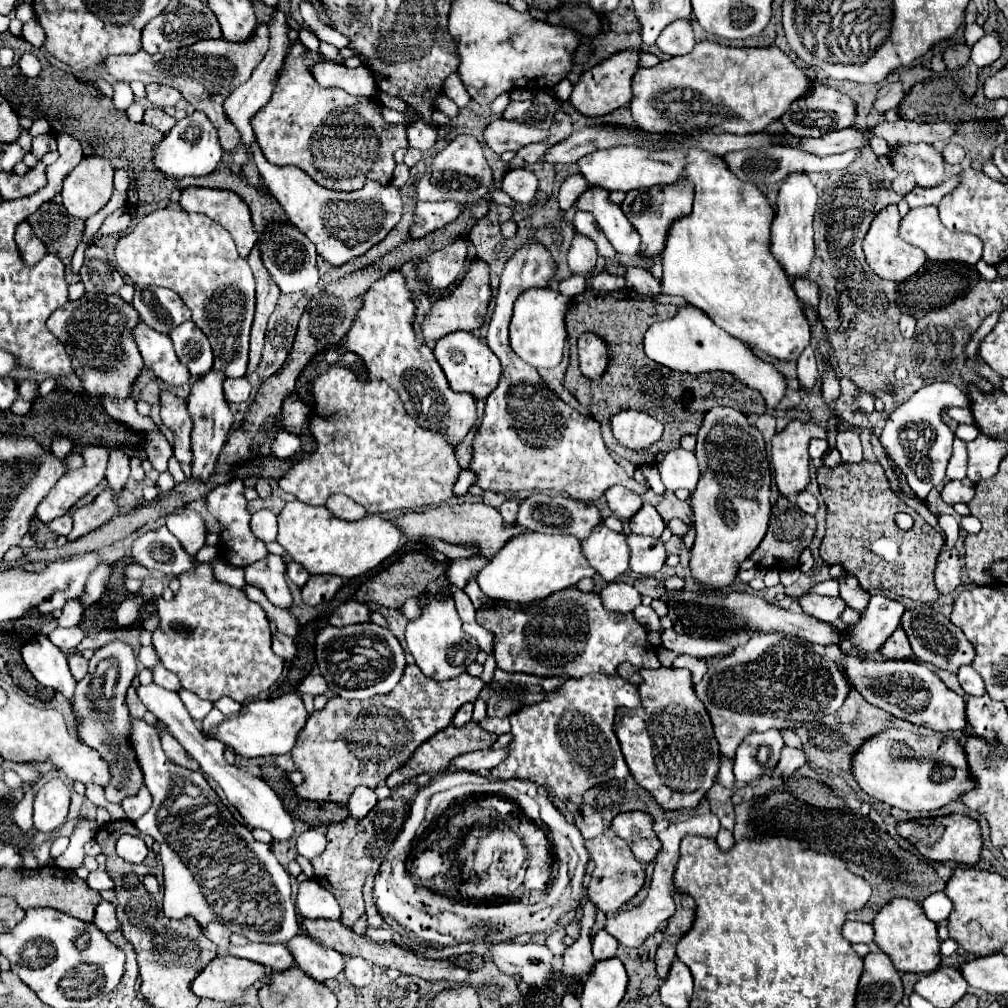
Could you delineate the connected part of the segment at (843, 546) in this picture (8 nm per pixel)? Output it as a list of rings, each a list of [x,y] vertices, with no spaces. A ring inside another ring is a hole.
[[[878,462],[840,464],[836,468],[818,468],[818,486],[826,502],[826,534],[820,544],[820,556],[826,564],[838,564],[846,574],[856,576],[866,592],[888,590],[916,602],[936,602],[940,592],[934,584],[936,558],[942,552],[944,538],[906,506],[888,486],[886,474]],[[906,512],[914,518],[910,530],[896,526],[896,514]]]

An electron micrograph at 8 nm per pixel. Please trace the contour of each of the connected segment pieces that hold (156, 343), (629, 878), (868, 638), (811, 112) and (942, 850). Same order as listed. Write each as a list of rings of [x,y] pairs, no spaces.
[[[140,322],[132,330],[132,336],[142,352],[144,366],[150,368],[162,382],[174,386],[188,382],[190,374],[186,374],[186,368],[178,362],[174,346],[170,344],[170,338],[166,334],[152,332],[150,326]]]
[[[602,834],[602,838],[586,840],[586,848],[590,852],[590,858],[596,862],[596,870],[592,872],[592,882],[588,888],[590,900],[598,906],[602,912],[616,912],[622,904],[626,904],[636,892],[644,886],[644,866],[634,858],[632,850],[622,838],[614,838],[610,834]]]
[[[870,596],[868,606],[860,612],[860,620],[852,626],[838,626],[838,646],[844,656],[858,654],[858,658],[868,658],[868,654],[882,648],[884,640],[898,628],[898,620],[904,606],[886,596]]]
[[[814,82],[814,92],[802,100],[796,100],[790,110],[786,112],[786,116],[782,116],[780,120],[788,132],[796,134],[796,136],[824,136],[826,132],[834,132],[834,130],[844,130],[854,126],[856,122],[856,104],[852,102],[852,98],[836,88],[824,86],[820,82]]]
[[[950,814],[950,816],[936,816],[936,818],[920,818],[920,820],[906,820],[898,822],[898,834],[912,842],[916,850],[936,862],[954,860],[958,864],[974,866],[980,860],[982,852],[982,830],[978,820],[964,816],[964,814]]]

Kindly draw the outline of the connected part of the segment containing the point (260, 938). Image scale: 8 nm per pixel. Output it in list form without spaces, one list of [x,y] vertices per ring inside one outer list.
[[[130,716],[130,748],[138,760],[138,766],[144,774],[144,784],[150,790],[154,802],[150,810],[134,820],[134,826],[152,836],[156,842],[168,846],[160,848],[160,858],[164,864],[164,912],[170,918],[194,916],[200,926],[208,922],[222,922],[232,932],[244,934],[250,942],[266,942],[266,944],[284,944],[292,936],[298,934],[296,906],[290,902],[290,874],[282,868],[282,864],[272,854],[270,844],[254,840],[252,832],[238,824],[230,810],[220,802],[218,794],[208,786],[200,772],[192,772],[188,768],[176,766],[170,762],[160,748],[158,730],[148,726],[144,720]]]

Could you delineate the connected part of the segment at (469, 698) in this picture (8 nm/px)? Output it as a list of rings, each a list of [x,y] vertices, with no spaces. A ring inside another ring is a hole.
[[[408,664],[404,668],[404,674],[398,686],[390,694],[374,696],[368,700],[344,700],[340,696],[330,698],[324,710],[314,712],[308,718],[306,726],[302,728],[296,740],[292,758],[296,762],[296,768],[304,774],[304,784],[296,786],[296,794],[306,800],[326,800],[326,802],[346,804],[356,786],[364,784],[368,788],[376,788],[394,770],[404,766],[422,742],[426,742],[436,732],[444,730],[452,722],[456,710],[462,704],[476,702],[478,692],[482,690],[482,684],[484,682],[480,678],[474,678],[468,672],[444,682],[436,682],[436,680],[430,680],[428,676],[422,676],[422,670],[416,664]]]

